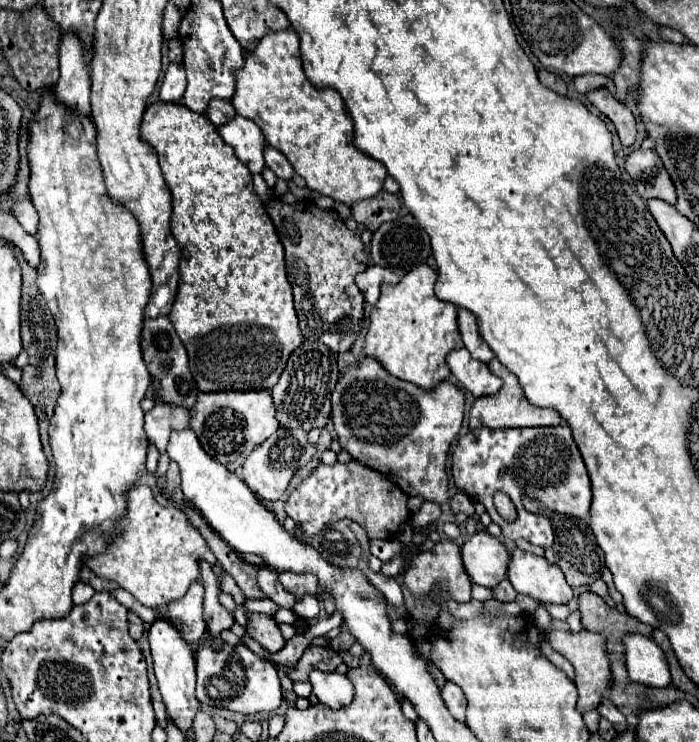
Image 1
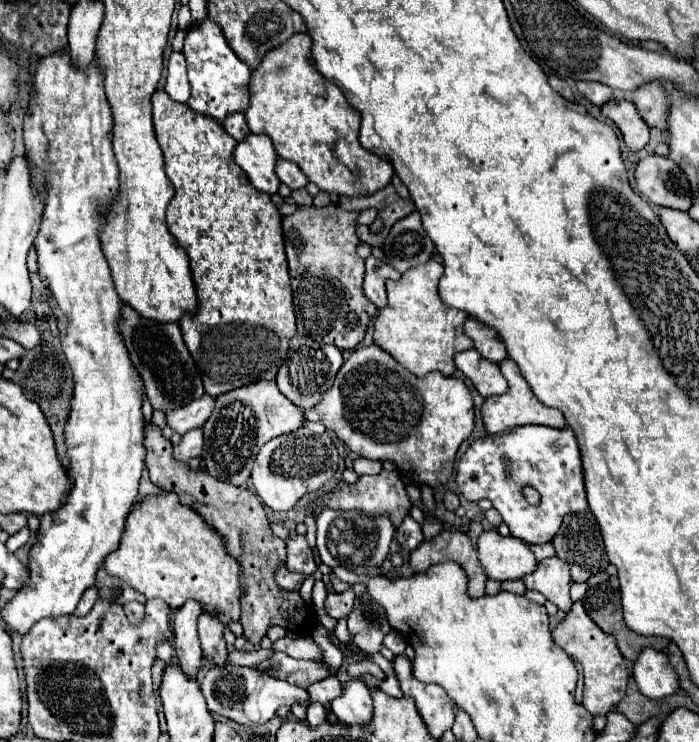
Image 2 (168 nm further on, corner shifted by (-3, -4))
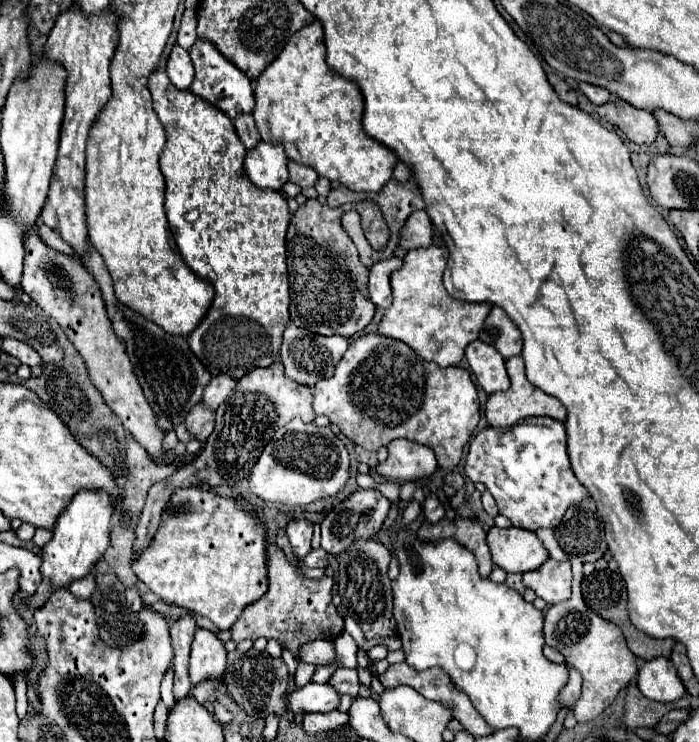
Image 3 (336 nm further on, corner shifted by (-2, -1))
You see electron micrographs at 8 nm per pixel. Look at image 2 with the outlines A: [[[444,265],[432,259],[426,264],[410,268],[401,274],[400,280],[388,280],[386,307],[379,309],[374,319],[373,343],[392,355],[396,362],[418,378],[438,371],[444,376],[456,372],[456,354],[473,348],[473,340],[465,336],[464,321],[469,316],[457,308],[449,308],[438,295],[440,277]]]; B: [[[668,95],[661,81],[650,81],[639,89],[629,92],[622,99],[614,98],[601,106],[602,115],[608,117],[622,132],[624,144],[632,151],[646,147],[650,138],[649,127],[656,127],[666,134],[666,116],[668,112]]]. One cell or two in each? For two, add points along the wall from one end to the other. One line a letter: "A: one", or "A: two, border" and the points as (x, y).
A: one
B: two, border (627, 96), (635, 107), (637, 114), (649, 126)

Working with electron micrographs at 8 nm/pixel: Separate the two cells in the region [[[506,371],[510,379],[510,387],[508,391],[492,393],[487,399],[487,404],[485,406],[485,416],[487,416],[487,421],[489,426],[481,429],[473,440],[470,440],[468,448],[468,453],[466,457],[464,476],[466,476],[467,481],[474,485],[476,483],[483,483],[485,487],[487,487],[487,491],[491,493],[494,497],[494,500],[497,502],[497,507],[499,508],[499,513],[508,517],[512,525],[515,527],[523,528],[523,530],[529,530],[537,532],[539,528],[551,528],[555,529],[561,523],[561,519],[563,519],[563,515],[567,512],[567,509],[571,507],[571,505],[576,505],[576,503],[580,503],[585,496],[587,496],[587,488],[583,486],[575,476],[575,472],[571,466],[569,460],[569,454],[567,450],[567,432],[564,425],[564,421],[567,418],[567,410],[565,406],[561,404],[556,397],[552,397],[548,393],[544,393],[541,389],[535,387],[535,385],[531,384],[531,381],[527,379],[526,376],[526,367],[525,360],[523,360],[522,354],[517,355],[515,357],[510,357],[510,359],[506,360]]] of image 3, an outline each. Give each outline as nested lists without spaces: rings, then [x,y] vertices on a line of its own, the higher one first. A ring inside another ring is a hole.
[[[522,354],[506,360],[506,371],[510,379],[509,390],[492,393],[486,401],[485,416],[487,416],[489,426],[507,429],[516,425],[518,421],[534,416],[547,416],[560,422],[566,420],[567,410],[565,406],[556,397],[544,393],[527,379],[525,360],[523,360]]]
[[[547,416],[528,417],[507,429],[487,426],[470,440],[464,476],[474,485],[483,483],[497,502],[499,513],[508,517],[512,525],[537,532],[539,528],[555,529],[571,505],[580,503],[587,496],[587,488],[575,476],[567,450],[567,432],[564,422]]]

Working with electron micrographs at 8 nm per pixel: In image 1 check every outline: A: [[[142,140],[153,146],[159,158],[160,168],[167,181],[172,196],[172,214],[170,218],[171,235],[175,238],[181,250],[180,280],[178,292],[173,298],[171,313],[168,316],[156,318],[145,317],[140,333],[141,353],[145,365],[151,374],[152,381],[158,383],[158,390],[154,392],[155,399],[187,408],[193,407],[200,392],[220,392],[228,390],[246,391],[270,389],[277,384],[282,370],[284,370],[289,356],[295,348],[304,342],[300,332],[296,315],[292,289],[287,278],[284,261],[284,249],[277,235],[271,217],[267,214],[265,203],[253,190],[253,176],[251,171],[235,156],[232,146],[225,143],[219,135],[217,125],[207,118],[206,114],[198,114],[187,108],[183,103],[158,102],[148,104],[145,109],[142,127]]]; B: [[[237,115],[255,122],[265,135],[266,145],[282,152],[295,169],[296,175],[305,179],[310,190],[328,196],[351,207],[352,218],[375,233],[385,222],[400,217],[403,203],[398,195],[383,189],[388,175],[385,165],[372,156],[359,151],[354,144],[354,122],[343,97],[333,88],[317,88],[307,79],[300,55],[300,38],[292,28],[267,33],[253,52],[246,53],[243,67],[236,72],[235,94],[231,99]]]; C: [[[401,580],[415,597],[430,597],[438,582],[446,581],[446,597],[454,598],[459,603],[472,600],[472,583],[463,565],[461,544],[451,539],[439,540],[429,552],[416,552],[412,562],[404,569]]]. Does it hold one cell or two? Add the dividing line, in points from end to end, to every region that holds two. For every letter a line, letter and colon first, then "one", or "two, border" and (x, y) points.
A: two, border (168, 316), (172, 328), (185, 348), (190, 374), (200, 391)
B: two, border (382, 189), (371, 197), (359, 199), (349, 206)
C: one

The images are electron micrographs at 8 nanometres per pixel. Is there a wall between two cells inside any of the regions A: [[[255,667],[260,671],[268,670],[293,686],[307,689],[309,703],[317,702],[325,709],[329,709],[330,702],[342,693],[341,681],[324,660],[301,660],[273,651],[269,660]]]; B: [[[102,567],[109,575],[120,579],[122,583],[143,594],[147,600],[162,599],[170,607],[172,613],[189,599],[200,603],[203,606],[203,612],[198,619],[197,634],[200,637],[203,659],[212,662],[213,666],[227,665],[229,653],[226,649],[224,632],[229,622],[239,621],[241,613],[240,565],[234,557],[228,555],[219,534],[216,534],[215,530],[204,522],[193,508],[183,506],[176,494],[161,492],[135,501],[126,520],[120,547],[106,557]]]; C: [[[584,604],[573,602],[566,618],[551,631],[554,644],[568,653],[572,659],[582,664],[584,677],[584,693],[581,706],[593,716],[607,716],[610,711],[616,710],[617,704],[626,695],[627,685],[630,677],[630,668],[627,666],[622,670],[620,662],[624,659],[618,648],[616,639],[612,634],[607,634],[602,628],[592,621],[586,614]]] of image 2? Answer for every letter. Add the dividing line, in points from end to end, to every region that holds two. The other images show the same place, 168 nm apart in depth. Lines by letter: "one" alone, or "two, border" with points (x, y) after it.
A: two, border (335, 676), (318, 680), (307, 689)
B: two, border (203, 609), (214, 613), (226, 625)
C: one

